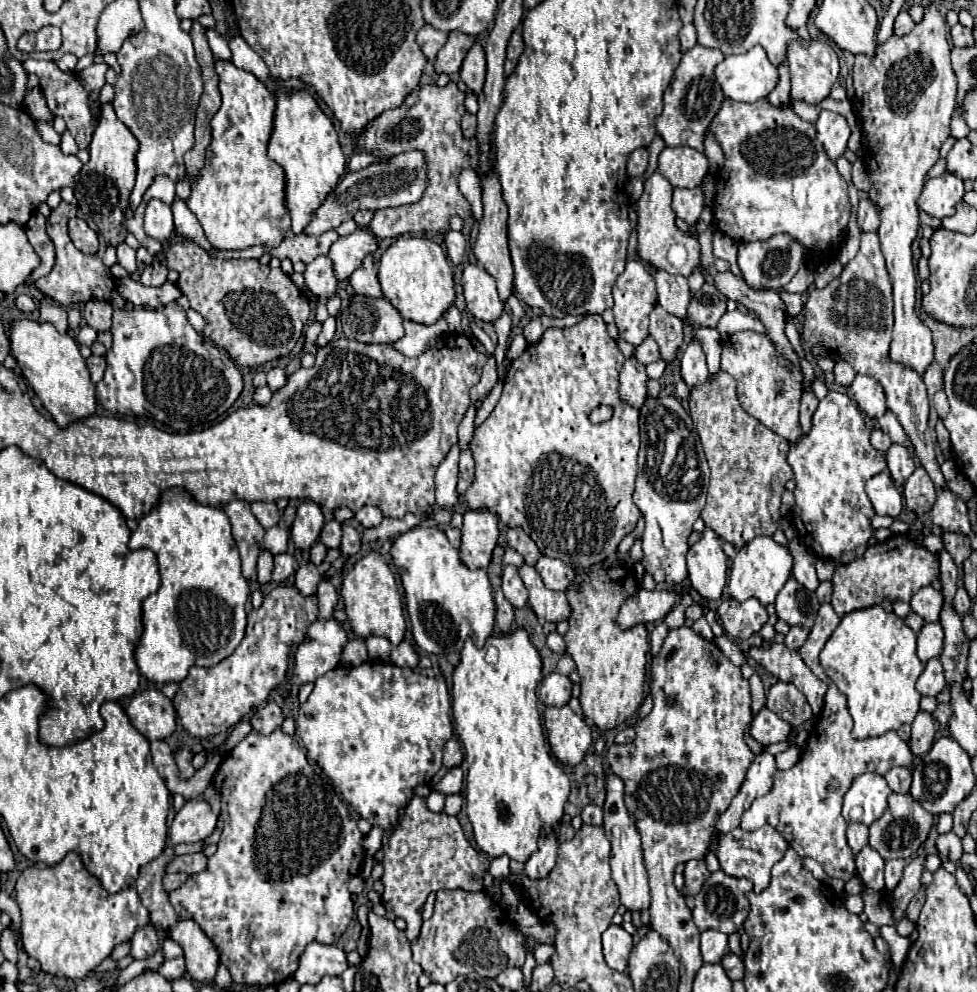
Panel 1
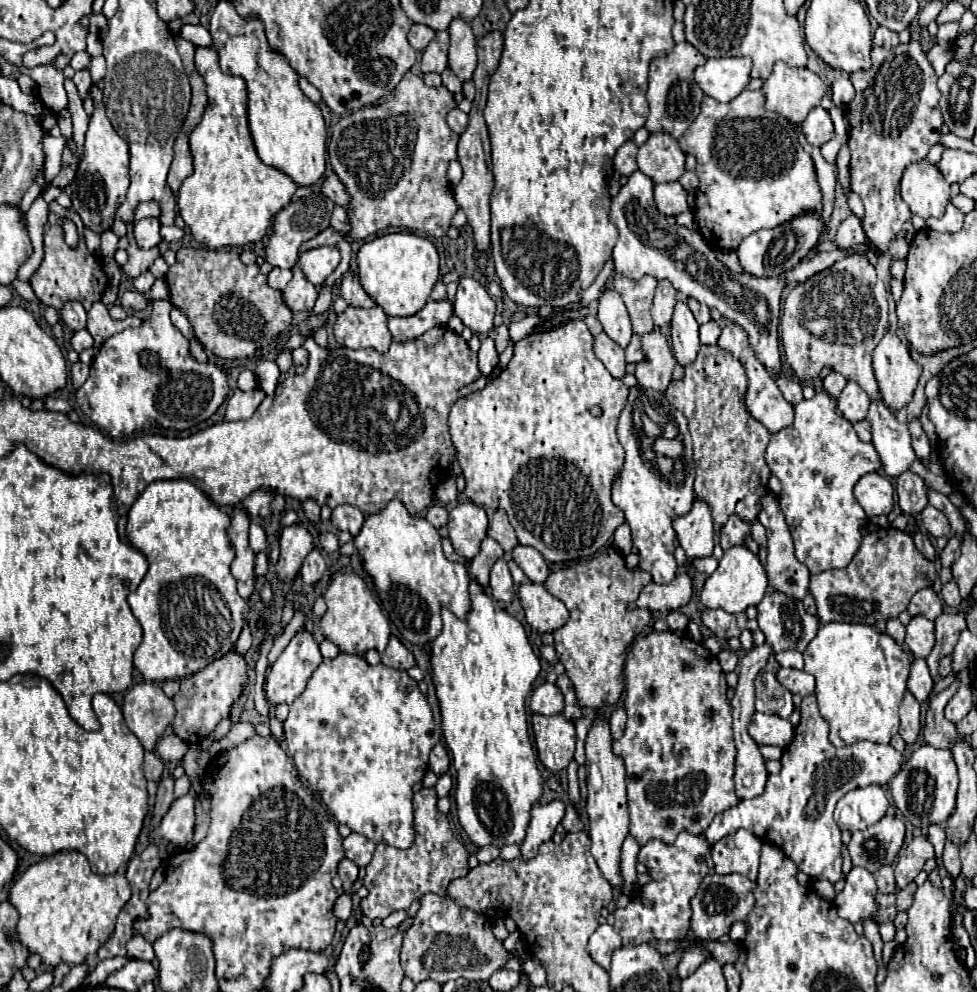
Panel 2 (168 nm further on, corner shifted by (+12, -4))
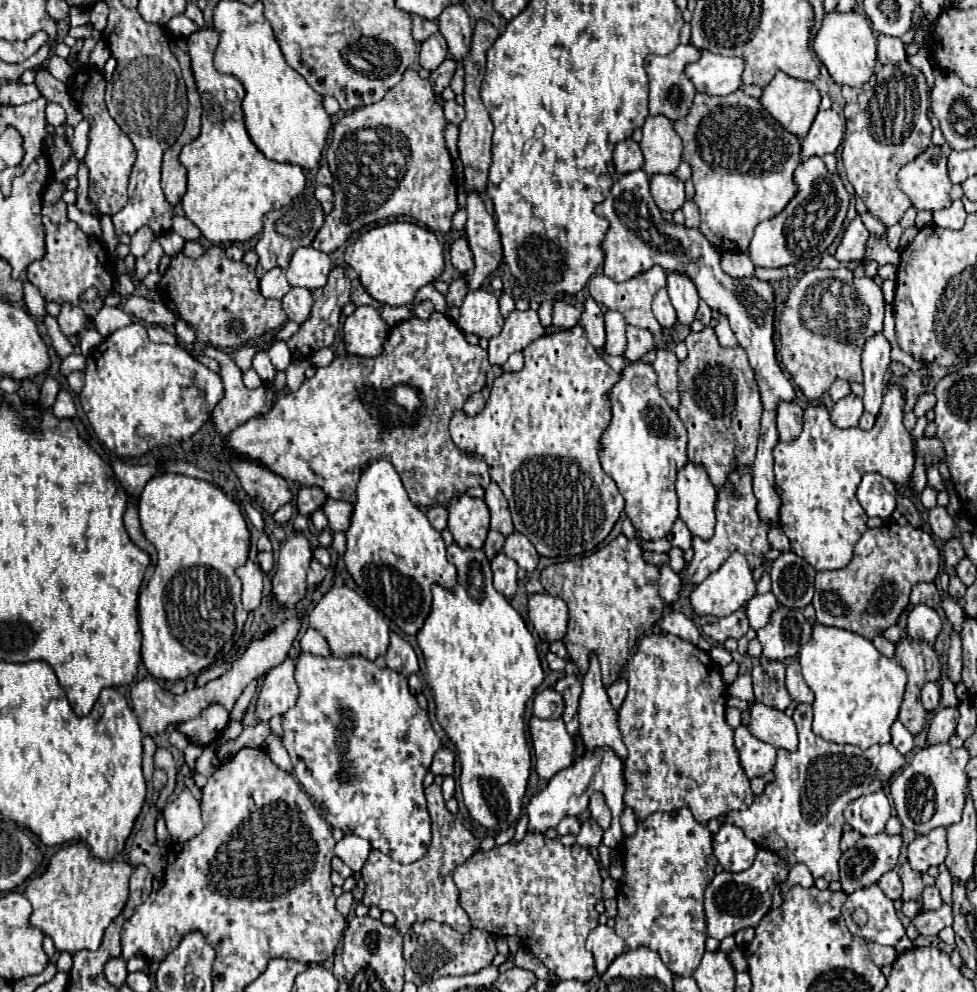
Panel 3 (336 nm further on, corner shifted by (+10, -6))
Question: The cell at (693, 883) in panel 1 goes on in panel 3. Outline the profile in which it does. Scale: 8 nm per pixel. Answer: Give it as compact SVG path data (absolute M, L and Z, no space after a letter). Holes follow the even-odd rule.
M683 809L677 817L673 815L651 815L643 823L637 823L637 833L631 839L621 843L623 859L625 859L625 879L621 885L621 893L617 895L617 917L615 917L615 933L627 943L629 949L649 947L661 955L661 961L673 975L693 975L701 963L705 953L705 923L703 923L703 893L711 883L717 867L717 859L713 855L711 833L705 825L697 823L691 811Z

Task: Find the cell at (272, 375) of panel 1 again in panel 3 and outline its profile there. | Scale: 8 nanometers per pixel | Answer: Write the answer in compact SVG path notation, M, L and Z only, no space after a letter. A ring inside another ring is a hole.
M265 351L255 353L255 357L253 357L253 369L257 371L257 375L261 377L261 381L265 385L273 385L275 367L273 367L273 363L271 363L271 359L269 359L269 355Z

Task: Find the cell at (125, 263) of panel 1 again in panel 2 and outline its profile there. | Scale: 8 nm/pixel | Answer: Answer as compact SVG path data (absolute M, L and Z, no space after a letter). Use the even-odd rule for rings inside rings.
M111 229L101 233L101 247L99 247L101 257L109 257L111 259L115 255L115 251L117 251L117 241L119 241L119 237Z

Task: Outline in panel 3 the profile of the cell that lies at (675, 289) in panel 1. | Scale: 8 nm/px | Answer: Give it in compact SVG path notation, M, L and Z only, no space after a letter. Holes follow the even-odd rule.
M659 289L655 299L653 299L653 315L655 319L659 321L661 327L673 327L677 323L677 315L675 315L675 309L671 307L671 301L669 301L669 295L667 295L667 289Z

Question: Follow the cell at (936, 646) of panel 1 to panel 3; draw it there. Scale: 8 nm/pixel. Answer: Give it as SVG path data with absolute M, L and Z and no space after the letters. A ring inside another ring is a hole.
M927 605L913 607L913 611L909 613L909 625L907 625L907 635L911 639L933 645L939 631L941 631L941 619L935 609Z

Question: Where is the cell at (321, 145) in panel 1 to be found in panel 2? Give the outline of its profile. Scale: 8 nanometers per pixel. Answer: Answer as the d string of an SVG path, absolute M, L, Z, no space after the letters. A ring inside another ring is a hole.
M219 1L211 15L209 31L213 47L219 53L221 71L241 77L247 83L247 119L259 159L287 173L297 185L317 183L325 173L325 119L319 107L299 89L297 71L269 45L261 19L257 15L241 17L231 1Z

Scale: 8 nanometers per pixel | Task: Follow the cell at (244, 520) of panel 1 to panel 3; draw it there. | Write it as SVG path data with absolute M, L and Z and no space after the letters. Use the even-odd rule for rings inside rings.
M247 559L243 567L237 567L237 577L243 583L243 595L241 603L247 611L253 611L261 603L261 593L263 593L263 571L257 565L255 559Z

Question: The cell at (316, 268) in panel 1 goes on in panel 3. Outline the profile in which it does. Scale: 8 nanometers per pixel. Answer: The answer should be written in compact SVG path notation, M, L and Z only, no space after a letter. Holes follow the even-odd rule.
M291 287L291 291L281 301L287 317L297 323L303 323L309 317L313 307L313 295L309 289L303 289L303 287Z

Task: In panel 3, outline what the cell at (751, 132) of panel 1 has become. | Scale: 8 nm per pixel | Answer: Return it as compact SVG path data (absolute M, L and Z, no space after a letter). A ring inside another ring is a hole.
M743 91L727 97L697 93L689 115L673 127L683 139L683 159L693 169L693 201L701 213L699 231L717 249L745 253L757 223L779 215L797 195L793 173L803 163L801 141L783 129L759 99Z

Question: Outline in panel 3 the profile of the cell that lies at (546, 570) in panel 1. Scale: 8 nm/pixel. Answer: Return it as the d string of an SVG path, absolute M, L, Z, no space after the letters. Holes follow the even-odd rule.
M517 531L511 533L505 541L505 547L503 547L503 553L507 557L511 557L521 569L525 569L527 573L535 571L537 569L537 563L539 563L539 553L535 551L533 543L525 537L525 535L519 535Z

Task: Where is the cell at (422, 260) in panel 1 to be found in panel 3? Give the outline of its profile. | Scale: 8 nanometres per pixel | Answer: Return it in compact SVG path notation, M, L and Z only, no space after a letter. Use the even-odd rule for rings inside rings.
M395 221L395 223L387 223L381 227L375 227L371 231L367 231L365 235L361 235L353 245L347 247L345 251L345 261L349 267L353 267L361 279L361 285L367 289L367 293L377 299L381 305L389 305L389 307L403 307L403 305L411 305L415 299L415 293L427 285L433 283L441 271L443 271L443 247L437 241L435 233L427 231L425 227L419 227L415 223L407 223L407 221Z

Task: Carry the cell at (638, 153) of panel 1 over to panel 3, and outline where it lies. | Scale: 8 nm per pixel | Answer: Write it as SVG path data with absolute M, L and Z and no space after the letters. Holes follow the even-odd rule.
M625 139L615 145L613 163L615 163L617 173L625 175L625 173L631 173L643 167L643 153L633 139Z

